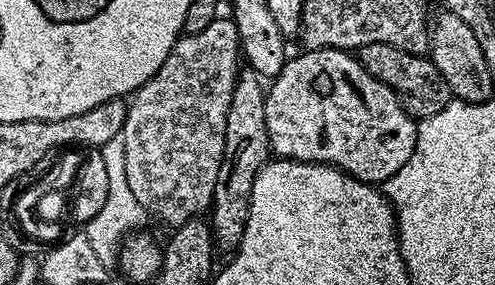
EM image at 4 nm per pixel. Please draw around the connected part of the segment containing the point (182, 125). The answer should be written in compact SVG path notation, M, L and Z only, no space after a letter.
M216 17L212 23L205 25L205 29L201 29L201 33L180 35L179 40L173 45L169 57L165 57L161 69L157 69L157 73L153 73L150 81L130 96L121 136L125 149L125 181L129 181L129 189L133 193L133 197L137 197L137 201L143 206L143 210L147 212L148 216L155 218L156 215L161 222L168 223L168 228L180 227L185 221L202 216L210 208L213 189L217 185L217 173L221 169L221 161L225 153L225 121L229 117L229 105L233 101L233 89L235 82L239 79L240 70L241 52L235 21L230 17Z

